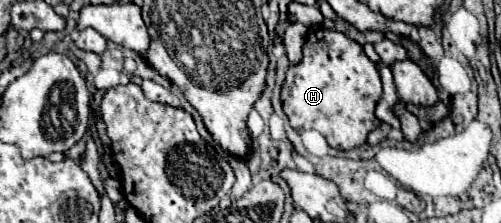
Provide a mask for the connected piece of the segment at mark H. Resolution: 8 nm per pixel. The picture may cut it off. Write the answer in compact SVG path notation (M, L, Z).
M326 27L312 29L304 43L304 57L300 63L288 67L280 93L284 113L298 133L316 129L326 137L330 147L340 151L364 145L368 133L380 125L374 115L380 97L382 83L378 67L364 55L362 45Z

